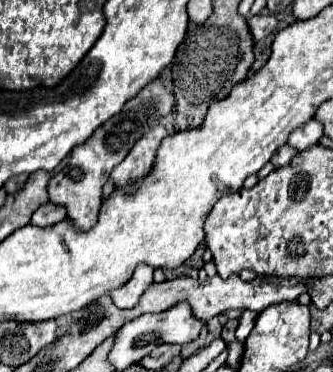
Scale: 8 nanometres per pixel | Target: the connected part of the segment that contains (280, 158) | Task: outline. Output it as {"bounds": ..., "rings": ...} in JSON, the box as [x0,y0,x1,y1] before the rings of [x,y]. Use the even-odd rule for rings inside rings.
{"bounds":[271,145,295,169],"rings":[[[285,145],[273,155],[273,159],[271,159],[271,165],[275,167],[275,169],[279,169],[279,167],[283,167],[283,165],[287,165],[289,161],[291,161],[291,157],[293,157],[295,153],[291,153],[291,149],[287,149]]]}

